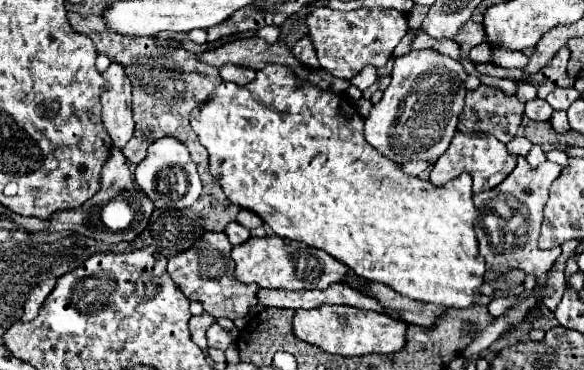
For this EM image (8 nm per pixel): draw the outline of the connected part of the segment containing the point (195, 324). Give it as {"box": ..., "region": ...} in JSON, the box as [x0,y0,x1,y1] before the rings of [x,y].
{"box":[189,313,215,349],"region":[[[203,313],[203,315],[199,315],[199,317],[191,317],[191,319],[189,319],[191,339],[193,339],[193,343],[195,343],[197,347],[207,349],[207,337],[205,337],[205,331],[207,331],[207,327],[209,327],[213,321],[215,321],[215,319],[213,319],[211,315],[207,315],[207,313]]]}

